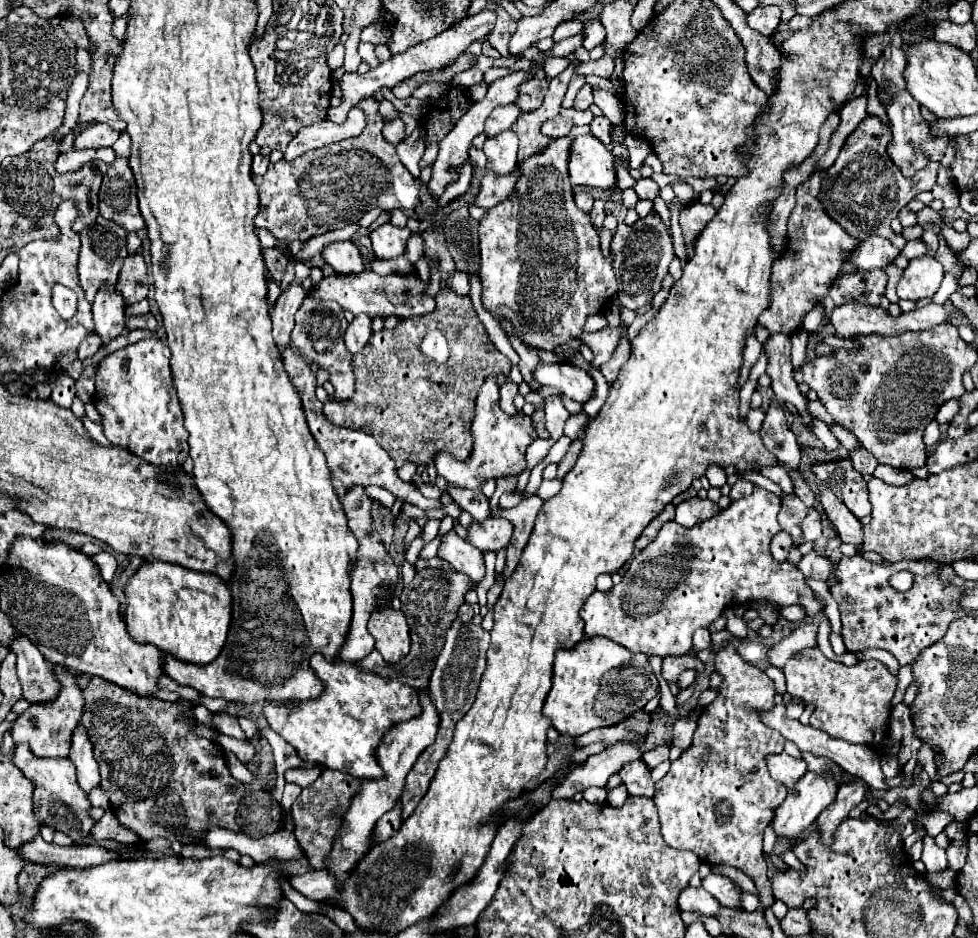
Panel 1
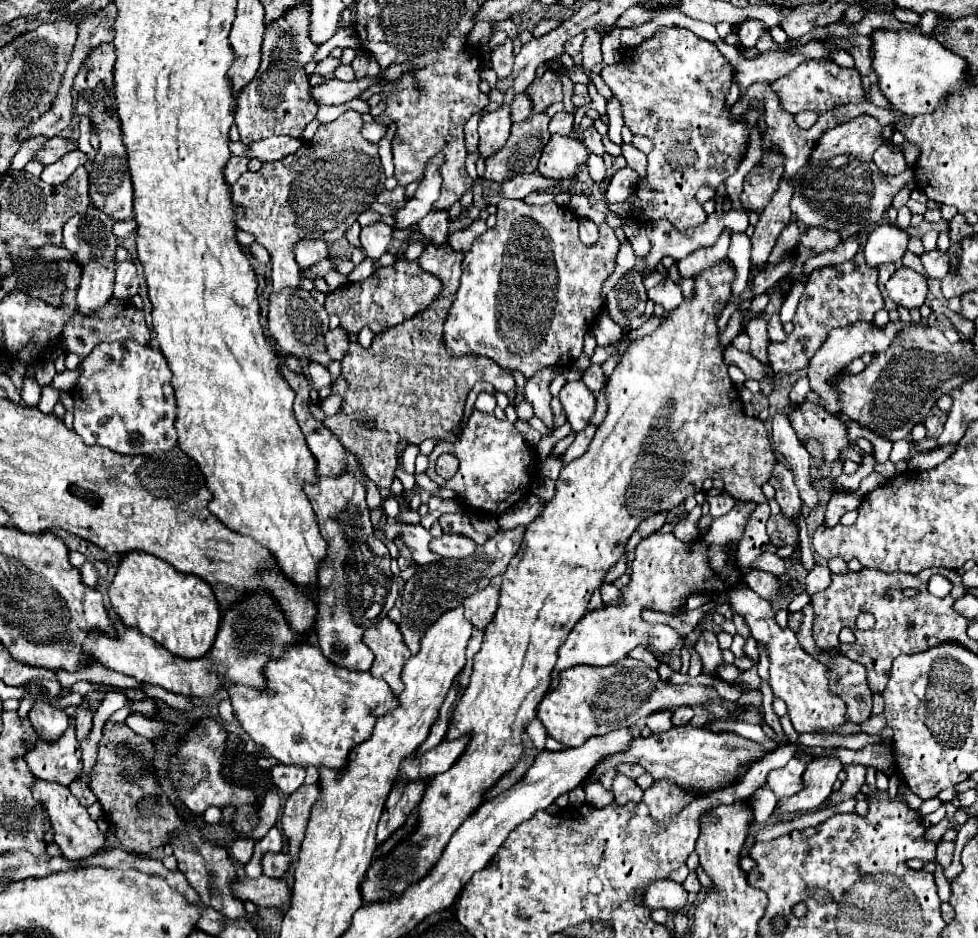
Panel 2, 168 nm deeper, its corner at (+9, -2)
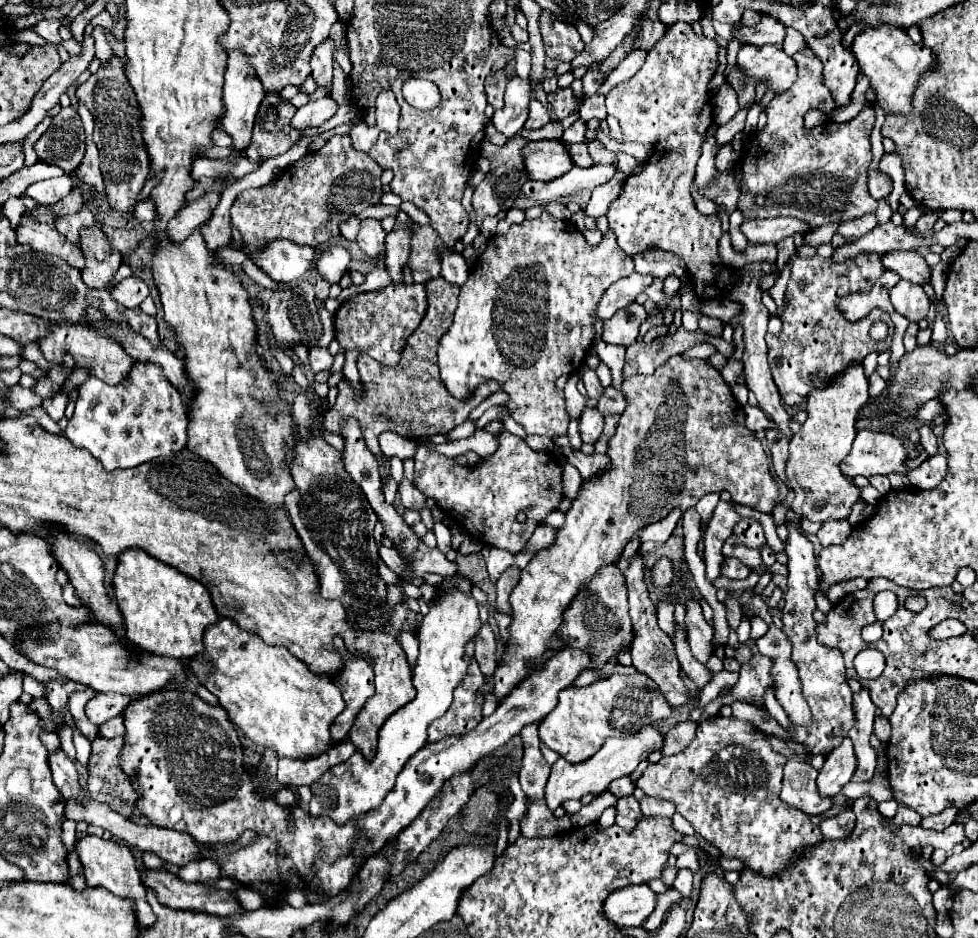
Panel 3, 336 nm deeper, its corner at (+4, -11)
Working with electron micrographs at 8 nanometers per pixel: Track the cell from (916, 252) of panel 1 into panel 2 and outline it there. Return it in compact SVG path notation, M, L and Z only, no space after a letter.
M929 250L921 254L921 264L925 268L925 272L929 274L929 278L945 278L945 274L949 272L949 254L941 252L941 250Z

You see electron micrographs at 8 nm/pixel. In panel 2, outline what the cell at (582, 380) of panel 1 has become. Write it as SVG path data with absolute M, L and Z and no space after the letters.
M581 380L567 382L559 392L559 400L563 404L563 410L567 414L567 422L571 424L571 428L575 432L583 430L595 412L593 392Z

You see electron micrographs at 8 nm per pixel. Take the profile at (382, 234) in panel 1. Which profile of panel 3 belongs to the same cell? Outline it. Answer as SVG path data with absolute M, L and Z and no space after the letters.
M378 219L360 221L360 231L356 235L356 243L368 257L378 257L384 253L384 237L386 237L386 233L380 227Z

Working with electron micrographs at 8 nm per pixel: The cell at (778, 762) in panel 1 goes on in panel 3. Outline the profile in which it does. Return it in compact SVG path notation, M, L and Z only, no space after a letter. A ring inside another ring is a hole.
M788 761L788 765L784 767L786 781L782 783L780 799L792 807L798 807L806 815L826 813L828 809L832 809L834 801L818 795L816 777L818 777L818 769L814 769L812 765L800 761ZM808 767L810 767L810 781L804 779L808 775Z

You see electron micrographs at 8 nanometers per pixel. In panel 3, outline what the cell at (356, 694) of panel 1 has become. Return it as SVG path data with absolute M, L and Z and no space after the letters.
M222 617L210 625L204 633L204 651L190 661L190 671L198 681L218 697L220 705L226 707L230 721L240 727L248 739L258 745L276 749L278 757L290 759L310 759L326 753L334 743L330 741L330 725L336 715L344 709L344 699L340 689L332 683L330 677L314 675L308 667L296 659L282 645L268 645L258 635L246 633L232 619Z

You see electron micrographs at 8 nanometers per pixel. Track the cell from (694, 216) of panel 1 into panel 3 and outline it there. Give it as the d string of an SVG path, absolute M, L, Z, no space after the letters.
M678 21L668 27L666 35L647 53L645 63L640 71L628 81L616 85L606 97L608 115L618 119L624 141L638 141L654 147L652 159L644 163L642 173L632 175L624 181L620 195L610 203L606 211L606 219L610 229L616 233L618 245L630 257L644 253L648 249L660 249L676 253L686 261L686 269L694 287L694 293L700 301L724 297L726 289L732 283L735 269L726 265L718 253L718 241L722 237L720 217L718 215L702 215L694 199L690 195L690 183L696 171L696 161L700 157L700 149L706 137L706 129L712 123L712 103L706 85L710 83L714 71L718 69L718 53L714 53L716 43L706 36L698 36L689 23Z

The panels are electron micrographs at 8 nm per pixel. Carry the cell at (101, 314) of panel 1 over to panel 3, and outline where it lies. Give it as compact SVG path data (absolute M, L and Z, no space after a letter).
M100 225L86 227L86 231L82 231L80 249L86 259L86 269L82 271L84 283L88 287L104 289L122 265L122 255L108 243Z

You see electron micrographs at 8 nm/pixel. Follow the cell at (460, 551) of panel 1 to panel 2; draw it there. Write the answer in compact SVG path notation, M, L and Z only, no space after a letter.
M407 524L407 526L403 526L401 536L403 536L405 544L409 546L409 550L413 554L413 560L417 564L429 564L429 562L437 562L439 560L437 554L433 554L429 550L429 542L433 540L433 536L423 526L411 526L411 524Z

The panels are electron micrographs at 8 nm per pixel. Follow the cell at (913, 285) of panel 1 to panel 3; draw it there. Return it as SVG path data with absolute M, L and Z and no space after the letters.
M904 279L890 289L890 301L900 315L914 323L922 321L930 309L930 299L924 293L924 289Z

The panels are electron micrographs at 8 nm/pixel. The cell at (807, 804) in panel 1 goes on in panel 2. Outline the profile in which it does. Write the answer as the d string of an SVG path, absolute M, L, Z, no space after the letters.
M817 756L803 774L803 790L795 796L781 798L775 806L775 816L793 816L803 814L807 810L821 808L833 790L833 782L837 780L843 764L837 756Z

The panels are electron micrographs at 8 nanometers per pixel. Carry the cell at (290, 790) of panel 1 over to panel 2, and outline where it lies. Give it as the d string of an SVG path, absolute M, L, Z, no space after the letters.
M275 764L273 766L273 784L285 794L293 794L305 780L305 768L301 766L285 766L285 764Z

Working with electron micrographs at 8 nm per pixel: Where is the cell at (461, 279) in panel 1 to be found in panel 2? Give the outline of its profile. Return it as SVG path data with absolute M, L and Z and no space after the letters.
M399 258L393 266L379 268L363 282L349 282L337 290L327 292L325 308L329 314L335 312L339 316L341 326L347 332L359 332L363 326L369 326L373 334L379 334L429 308L437 294L441 294L439 278L433 278L433 274L425 274L425 270L417 266L417 262Z

